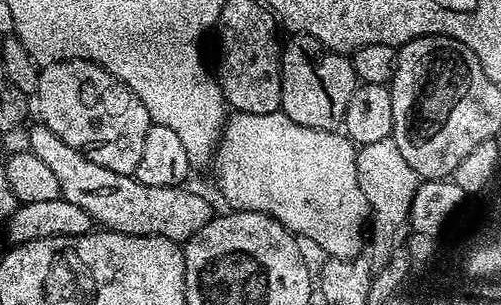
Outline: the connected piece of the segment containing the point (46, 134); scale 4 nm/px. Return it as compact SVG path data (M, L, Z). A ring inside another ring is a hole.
M39 122L33 124L28 132L27 151L42 158L58 178L61 197L86 210L101 229L131 236L164 236L167 240L183 242L198 234L198 230L212 220L214 209L208 205L207 198L191 192L188 186L146 186L138 182L135 175L114 174L114 170L98 166L98 162L85 156L80 149L66 146L50 126Z

